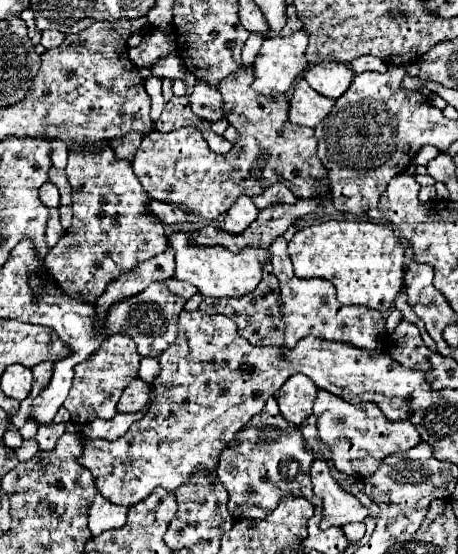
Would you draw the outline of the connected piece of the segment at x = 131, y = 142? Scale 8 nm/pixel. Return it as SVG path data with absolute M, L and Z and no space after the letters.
M132 132L132 134L126 134L122 138L114 138L114 140L108 140L110 142L110 148L114 150L116 158L118 160L126 160L126 162L132 162L134 160L134 154L142 142L144 134L138 134L138 132Z

